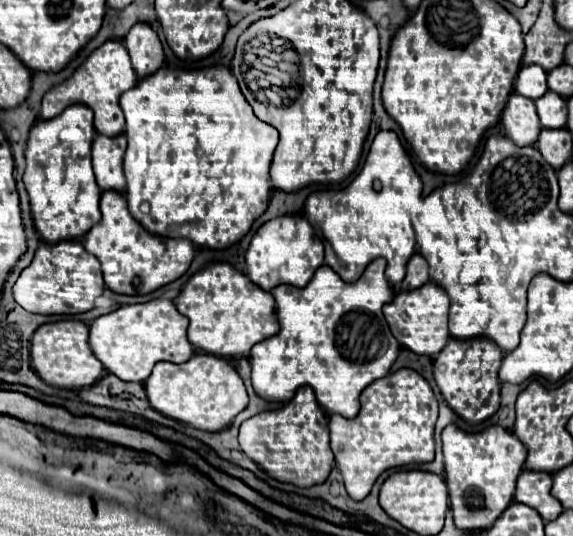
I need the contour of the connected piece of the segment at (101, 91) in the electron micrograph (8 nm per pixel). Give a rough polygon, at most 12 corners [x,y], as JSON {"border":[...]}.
{"border":[[105,41],[45,93],[41,117],[83,103],[97,133],[121,135],[121,93],[137,85],[125,45]]}

